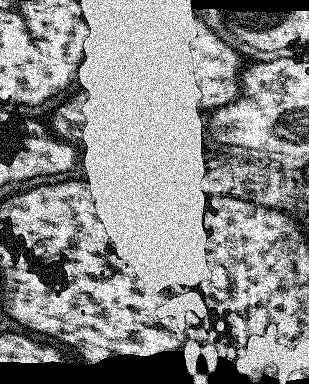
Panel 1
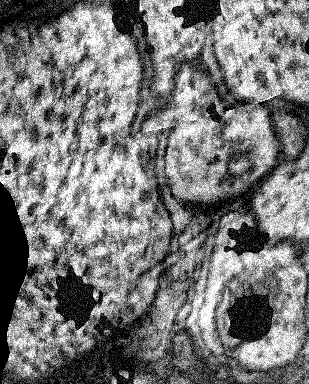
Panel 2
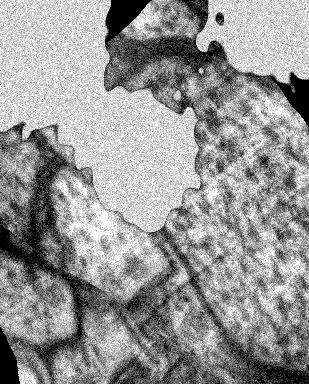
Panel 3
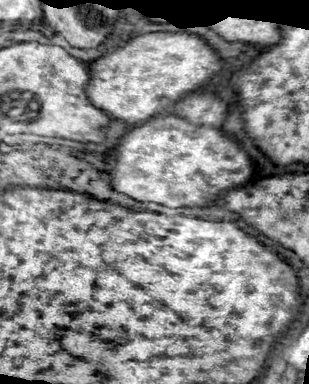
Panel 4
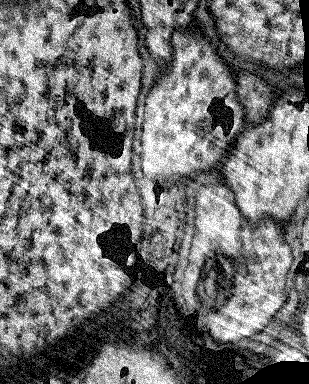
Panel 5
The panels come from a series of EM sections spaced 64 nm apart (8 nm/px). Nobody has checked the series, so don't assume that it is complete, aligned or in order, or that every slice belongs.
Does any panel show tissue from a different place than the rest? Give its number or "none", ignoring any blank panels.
none

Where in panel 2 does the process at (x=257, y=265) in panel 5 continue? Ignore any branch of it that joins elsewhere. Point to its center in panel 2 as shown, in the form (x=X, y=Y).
(x=280, y=285)

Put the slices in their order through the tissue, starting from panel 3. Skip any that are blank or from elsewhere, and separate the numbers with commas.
3, 4, 1, 5, 2

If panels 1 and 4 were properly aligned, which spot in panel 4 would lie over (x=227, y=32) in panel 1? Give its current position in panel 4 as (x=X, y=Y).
(x=111, y=43)

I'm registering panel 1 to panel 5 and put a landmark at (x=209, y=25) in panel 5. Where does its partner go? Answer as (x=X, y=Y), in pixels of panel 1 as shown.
(x=37, y=103)

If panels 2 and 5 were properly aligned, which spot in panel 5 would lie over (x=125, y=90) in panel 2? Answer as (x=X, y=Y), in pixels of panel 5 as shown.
(x=130, y=57)

